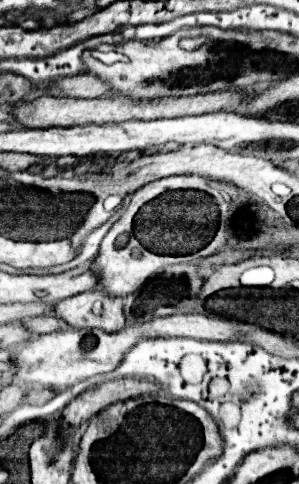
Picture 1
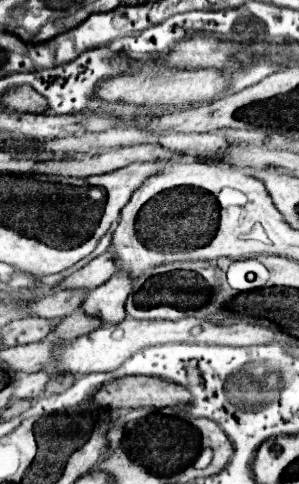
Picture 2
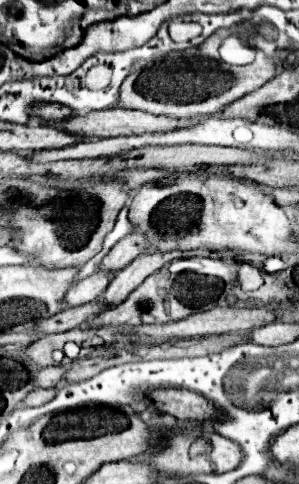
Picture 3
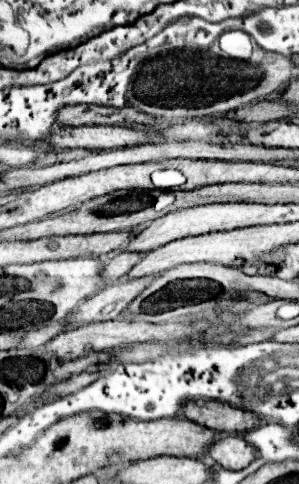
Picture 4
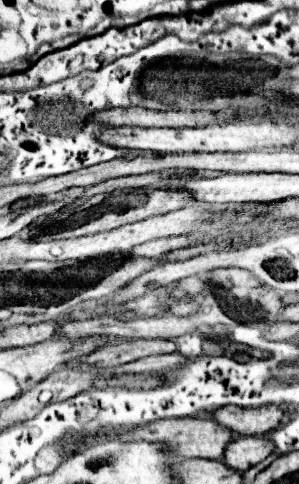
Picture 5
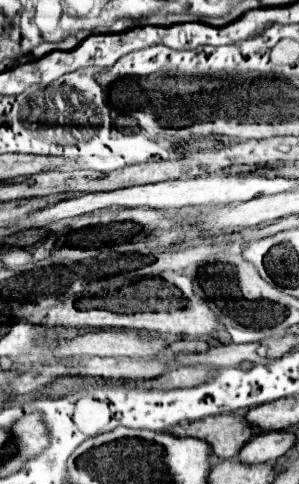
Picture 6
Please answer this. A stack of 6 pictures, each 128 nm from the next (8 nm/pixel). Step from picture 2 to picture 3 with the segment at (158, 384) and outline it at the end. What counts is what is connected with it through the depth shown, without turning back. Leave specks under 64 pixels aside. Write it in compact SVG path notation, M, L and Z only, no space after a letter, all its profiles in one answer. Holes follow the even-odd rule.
M154 390L152 400L160 412L170 414L178 420L208 422L220 418L218 410L208 398L190 390Z

